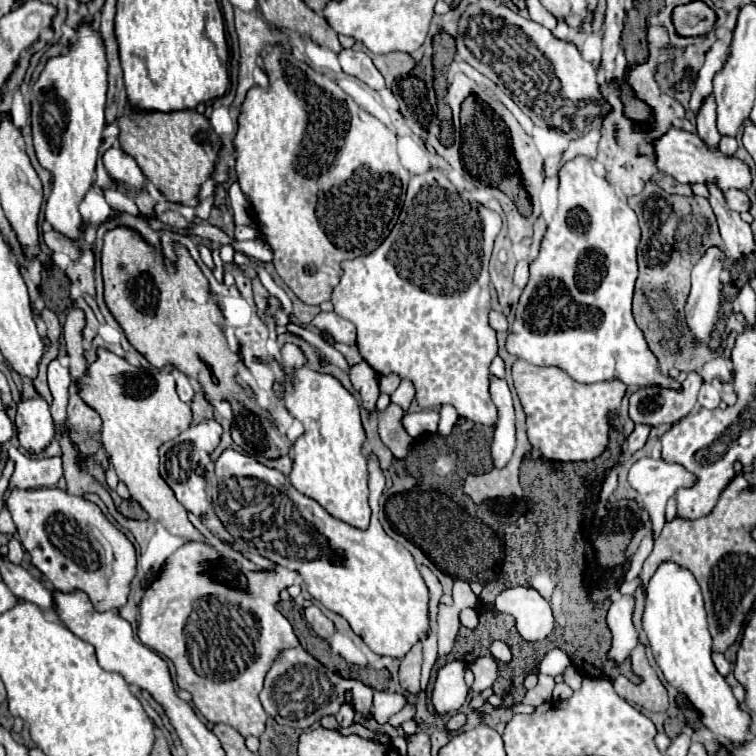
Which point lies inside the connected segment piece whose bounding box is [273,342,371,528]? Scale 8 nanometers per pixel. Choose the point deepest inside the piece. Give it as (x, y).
(328, 465)

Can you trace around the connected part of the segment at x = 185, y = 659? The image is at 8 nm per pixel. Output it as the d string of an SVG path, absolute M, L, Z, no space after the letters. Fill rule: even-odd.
M187 542L179 548L167 560L161 576L151 584L139 604L141 618L137 634L141 644L175 664L177 686L191 692L195 710L207 722L229 724L243 738L259 736L265 730L267 720L259 702L265 672L279 650L299 646L291 624L279 610L275 610L281 586L287 588L287 584L293 584L299 574L283 566L277 566L275 572L247 572L247 580L255 580L255 594L237 592L209 580L205 574L219 556L219 552L203 542ZM185 626L189 636L195 636L197 662L207 662L207 670L221 670L221 678L215 676L215 672L199 674L195 670L189 660ZM197 634L203 636L203 646L199 646Z

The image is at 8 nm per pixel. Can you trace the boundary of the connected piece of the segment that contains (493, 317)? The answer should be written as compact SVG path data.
M495 310L489 312L489 324L491 324L491 328L495 328L497 332L507 332L507 330L509 330L507 318L505 318L501 312L495 312Z

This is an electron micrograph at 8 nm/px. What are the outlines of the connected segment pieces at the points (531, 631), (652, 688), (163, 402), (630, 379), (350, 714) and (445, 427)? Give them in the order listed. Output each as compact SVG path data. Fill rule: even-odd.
M509 588L495 600L495 610L511 614L525 640L543 640L553 630L553 614L545 598L533 588Z
M639 644L633 650L633 670L637 676L641 676L639 684L633 684L629 678L625 676L617 676L613 680L615 692L619 696L623 696L629 702L639 704L645 710L651 712L663 712L667 708L667 692L663 688L663 684L659 682L655 670L649 666L647 658L645 658L645 648Z
M97 348L95 362L89 364L87 372L75 382L79 388L79 398L103 420L103 448L113 460L119 480L129 488L131 498L137 500L143 510L171 534L183 536L187 540L201 540L201 534L189 522L185 508L175 500L171 488L159 476L159 446L179 436L191 424L191 410L185 402L179 400L173 374L153 366L131 366L125 358L105 348Z
M575 156L573 160L565 162L559 168L559 206L547 226L547 232L541 240L541 250L535 262L531 262L531 278L521 294L521 300L517 304L515 310L515 322L511 324L511 334L507 334L507 342L505 348L509 354L527 360L535 366L559 366L565 372L569 372L569 376L573 376L579 382L591 384L591 382L601 382L601 380L611 380L617 378L621 382L625 382L627 386L649 386L649 384L657 384L663 388L679 388L679 382L669 378L669 376L661 376L657 372L657 358L649 352L643 332L637 328L633 314L631 314L631 298L633 298L633 286L635 286L635 278L637 278L637 244L641 240L641 230L639 230L639 222L635 212L629 208L629 204L625 200L621 200L621 196L615 192L615 188L603 178L597 176L591 164L591 158L587 156Z
M347 692L345 694L345 702L341 704L339 712L337 712L337 722L341 728L347 728L355 718L355 710L353 710L353 704L351 704L351 694Z
M445 404L445 406L441 406L439 416L441 416L441 420L439 420L439 428L437 428L437 432L439 432L439 434L443 434L443 436L451 434L451 430L453 430L453 426L455 426L457 418L459 418L457 410L455 410L451 404Z

